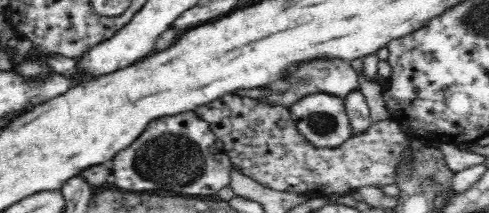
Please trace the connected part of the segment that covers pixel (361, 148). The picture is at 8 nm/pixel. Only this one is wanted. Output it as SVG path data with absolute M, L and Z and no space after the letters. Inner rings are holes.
M360 91L353 92L345 99L345 108L352 126L353 136L336 147L315 146L299 132L291 118L290 108L277 103L267 103L263 99L249 96L225 94L209 104L198 106L194 113L204 120L213 134L221 141L222 149L230 158L232 170L251 178L265 188L289 194L304 194L311 197L329 197L333 194L352 194L365 186L379 186L395 182L395 171L402 152L412 144L412 138L403 133L400 123L386 119L374 123L369 115L365 97Z

